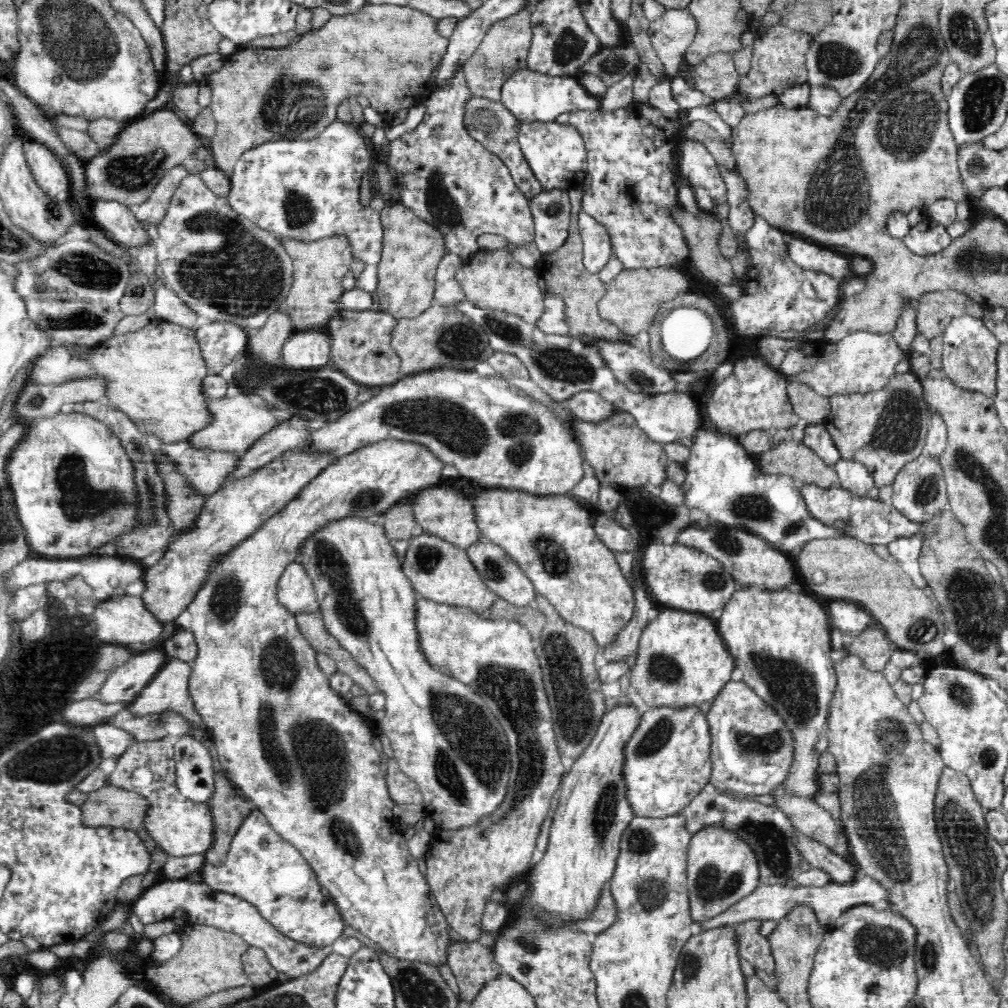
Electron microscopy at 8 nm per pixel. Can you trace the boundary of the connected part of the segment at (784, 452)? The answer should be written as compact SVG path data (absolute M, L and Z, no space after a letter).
M780 441L772 450L759 456L762 470L769 473L788 475L798 484L817 484L831 487L838 482L835 466L825 464L801 441Z

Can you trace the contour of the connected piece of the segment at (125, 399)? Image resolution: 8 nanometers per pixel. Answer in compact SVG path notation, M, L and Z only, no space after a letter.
M154 318L136 332L118 331L106 342L94 345L86 356L72 356L64 343L52 344L46 354L32 360L28 385L59 385L100 375L107 384L106 402L124 412L135 426L146 428L173 447L213 422L210 397L203 390L208 367L190 328Z

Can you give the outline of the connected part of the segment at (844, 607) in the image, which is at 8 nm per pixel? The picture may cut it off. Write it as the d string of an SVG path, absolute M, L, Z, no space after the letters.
M832 602L826 609L832 625L853 638L874 623L868 611L854 602Z

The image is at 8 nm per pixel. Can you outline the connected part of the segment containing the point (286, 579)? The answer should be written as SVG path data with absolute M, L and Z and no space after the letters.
M290 564L278 580L277 597L293 615L319 610L316 589L302 564Z

